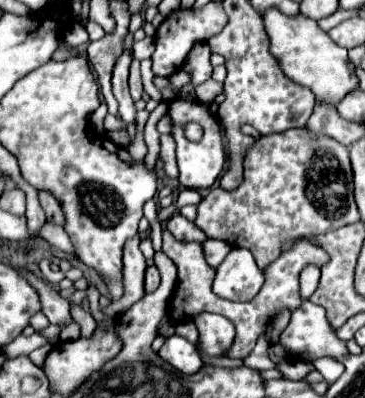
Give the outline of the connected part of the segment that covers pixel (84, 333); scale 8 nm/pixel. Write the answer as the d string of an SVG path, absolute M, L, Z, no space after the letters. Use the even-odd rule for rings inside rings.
M71 304L70 313L73 320L78 323L81 328L80 337L91 337L96 327L96 322L91 314L81 307L73 304Z

